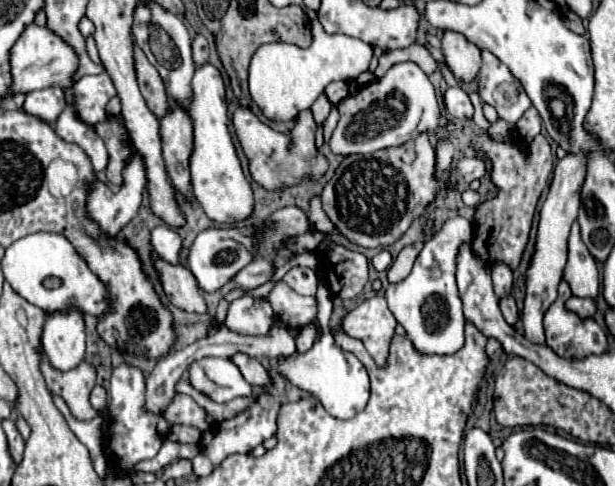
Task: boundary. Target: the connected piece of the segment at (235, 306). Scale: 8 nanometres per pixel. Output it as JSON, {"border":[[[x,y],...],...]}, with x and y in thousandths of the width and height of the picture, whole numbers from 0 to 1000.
{"border":[[[398,603],[389,615],[376,619],[366,660],[376,681],[398,689],[431,689],[444,665],[447,648],[437,619],[415,615],[408,603]]]}

